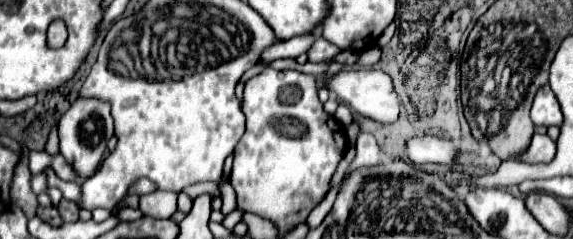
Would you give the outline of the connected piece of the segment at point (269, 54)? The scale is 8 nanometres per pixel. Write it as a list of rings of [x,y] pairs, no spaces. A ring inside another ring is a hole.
[[[313,32],[309,35],[297,36],[287,41],[278,42],[266,48],[261,55],[261,59],[269,62],[284,58],[296,59],[310,49],[315,39],[316,32]]]

